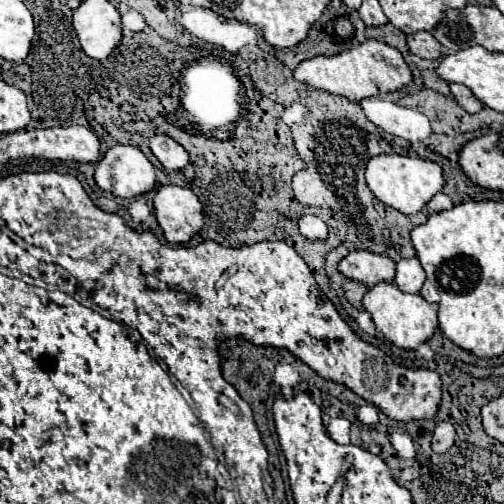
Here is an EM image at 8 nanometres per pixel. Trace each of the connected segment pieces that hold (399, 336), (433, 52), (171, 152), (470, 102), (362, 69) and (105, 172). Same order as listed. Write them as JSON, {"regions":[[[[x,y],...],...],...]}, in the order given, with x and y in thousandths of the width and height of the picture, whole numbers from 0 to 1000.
{"regions":[[[[758,558],[742,565],[722,585],[718,601],[738,621],[746,657],[798,692],[825,692],[833,681],[849,677],[869,649],[869,609],[861,601],[849,601],[837,585],[813,585],[794,577],[782,558]]],[[[829,62],[821,69],[810,69],[810,93],[821,109],[837,117],[869,117],[877,105],[877,89],[865,81],[865,73],[849,62]]],[[[306,268],[298,276],[298,296],[329,335],[353,339],[373,327],[369,296],[333,268]]],[[[893,165],[893,177],[897,177],[897,188],[901,196],[929,220],[929,224],[948,224],[960,208],[956,200],[948,200],[940,192],[940,185],[925,173],[925,169],[913,169],[913,165]]],[[[730,77],[718,89],[675,109],[659,109],[659,113],[635,109],[635,113],[599,121],[583,137],[583,153],[599,165],[643,177],[651,185],[679,188],[694,200],[718,200],[726,192],[742,192],[754,185],[794,181],[798,173],[810,173],[817,165],[817,141],[802,121],[798,105],[786,93],[774,93],[746,77]]],[[[226,288],[194,319],[190,367],[230,391],[270,391],[302,379],[310,339],[298,315],[270,288]]]]}

